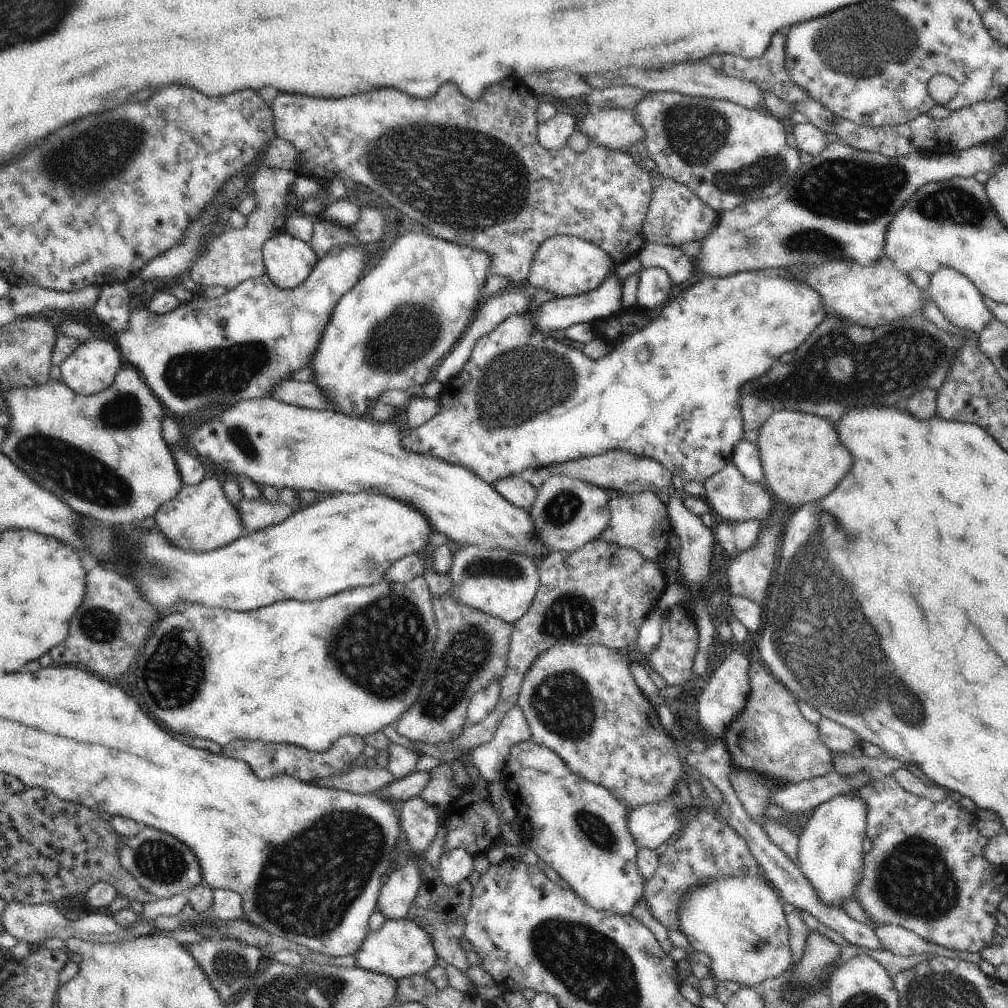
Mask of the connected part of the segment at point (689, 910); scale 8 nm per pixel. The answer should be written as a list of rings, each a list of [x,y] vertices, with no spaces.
[[[761,873],[754,876],[745,877],[728,877],[724,879],[717,879],[716,881],[709,881],[707,885],[701,885],[695,887],[692,891],[687,893],[687,896],[683,899],[683,904],[679,907],[681,932],[685,934],[688,942],[696,952],[704,952],[712,958],[712,965],[709,967],[712,976],[716,978],[716,981],[735,980],[741,982],[744,987],[755,987],[760,989],[760,984],[768,978],[778,978],[785,972],[791,970],[793,966],[793,952],[791,949],[791,942],[789,941],[789,926],[787,925],[785,915],[785,900],[776,892],[773,886],[767,884],[767,880]]]

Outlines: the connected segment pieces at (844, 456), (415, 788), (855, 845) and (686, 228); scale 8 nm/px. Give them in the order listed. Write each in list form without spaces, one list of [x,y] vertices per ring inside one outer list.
[[[784,409],[773,412],[759,428],[756,444],[764,485],[788,506],[804,506],[828,496],[852,468],[850,452],[840,444],[834,424],[824,417]]]
[[[412,772],[411,775],[392,781],[385,788],[377,791],[385,801],[391,801],[394,805],[402,807],[407,800],[419,795],[429,779],[429,772]]]
[[[838,795],[814,809],[814,812],[803,829],[799,838],[799,869],[807,876],[817,892],[817,898],[822,899],[829,907],[842,907],[846,899],[855,900],[855,890],[863,879],[864,857],[862,842],[867,837],[867,811],[869,806],[860,795]]]
[[[663,179],[653,190],[643,222],[643,235],[648,243],[681,247],[683,244],[699,241],[714,226],[718,212],[710,208],[689,188],[672,179]]]

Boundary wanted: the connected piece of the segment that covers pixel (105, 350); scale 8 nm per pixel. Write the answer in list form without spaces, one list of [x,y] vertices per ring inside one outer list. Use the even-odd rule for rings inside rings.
[[[87,339],[59,367],[66,386],[76,394],[93,395],[112,384],[122,357],[112,342]]]

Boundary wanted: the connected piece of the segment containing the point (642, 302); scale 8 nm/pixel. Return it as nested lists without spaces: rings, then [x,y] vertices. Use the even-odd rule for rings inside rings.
[[[663,268],[644,269],[637,286],[637,304],[650,312],[662,309],[673,283],[670,275]]]

